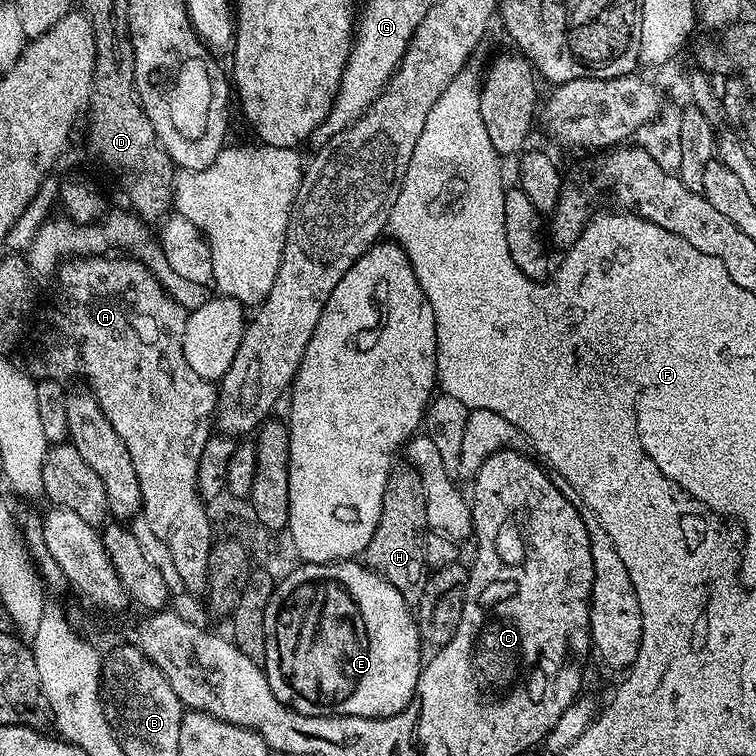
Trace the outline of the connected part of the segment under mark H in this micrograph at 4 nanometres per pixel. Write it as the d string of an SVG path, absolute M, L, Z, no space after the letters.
M411 466L393 467L388 475L386 490L382 494L382 514L378 518L378 526L374 530L374 538L364 547L362 560L373 572L379 574L383 580L390 582L394 590L402 594L402 598L408 601L409 605L415 606L420 603L420 595L424 589L423 581L426 576L426 565L422 558L422 542L424 533L428 528L426 522L426 506L424 505L424 488L418 483L418 473Z

